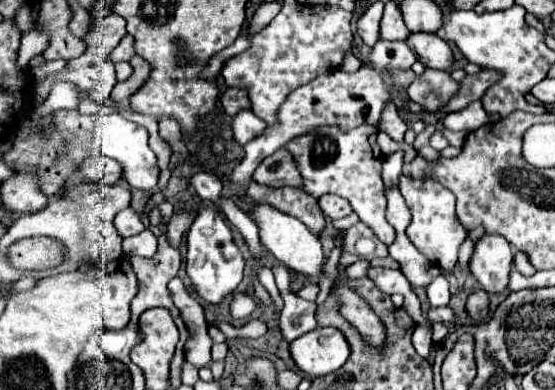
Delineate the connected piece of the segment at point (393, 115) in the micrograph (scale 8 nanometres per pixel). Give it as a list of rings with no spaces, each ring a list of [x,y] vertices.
[[[392,101],[386,103],[386,107],[384,107],[384,111],[382,111],[382,119],[380,119],[380,123],[378,123],[378,129],[384,131],[384,133],[388,133],[394,141],[402,141],[402,139],[404,139],[404,133],[406,133],[406,129],[408,129],[408,125],[406,125],[404,119],[400,117],[398,107],[396,107]]]

